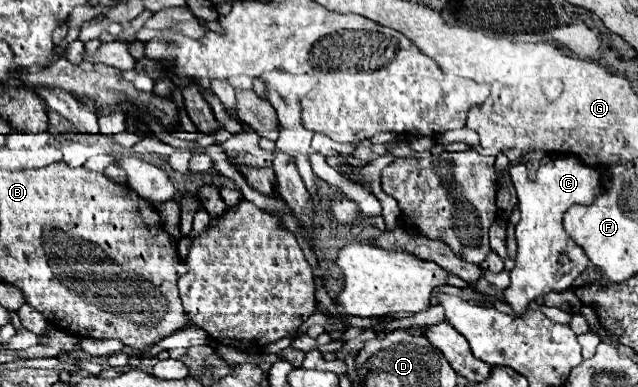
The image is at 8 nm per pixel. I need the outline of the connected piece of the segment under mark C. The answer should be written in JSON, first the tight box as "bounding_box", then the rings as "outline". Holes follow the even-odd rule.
{"bounding_box":[504,156,600,316],"outline":[[[564,156],[564,158],[552,158],[544,162],[538,168],[536,180],[530,180],[526,176],[526,166],[522,162],[510,166],[512,184],[518,194],[518,208],[520,208],[520,224],[516,226],[516,240],[518,240],[518,256],[516,266],[510,272],[510,286],[504,290],[506,302],[514,308],[516,316],[524,314],[528,304],[534,302],[540,296],[546,296],[548,292],[564,292],[572,286],[574,278],[578,278],[586,266],[588,256],[582,252],[582,248],[566,236],[562,226],[564,212],[574,204],[592,204],[598,186],[600,186],[600,174],[596,168],[586,166],[576,156]],[[566,254],[570,258],[568,264],[560,264],[560,256]]]}

